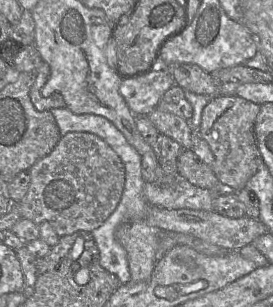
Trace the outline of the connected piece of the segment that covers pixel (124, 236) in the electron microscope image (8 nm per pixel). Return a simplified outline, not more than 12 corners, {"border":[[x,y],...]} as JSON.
{"border":[[123,223],[115,238],[127,252],[130,282],[151,278],[158,227]]}

